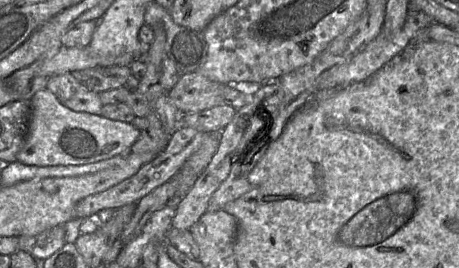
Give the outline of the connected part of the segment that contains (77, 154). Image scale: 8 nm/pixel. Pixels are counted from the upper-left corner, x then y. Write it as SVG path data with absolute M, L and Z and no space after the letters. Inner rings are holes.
M48 89L37 91L30 104L26 140L16 157L16 161L25 165L82 165L110 159L125 154L141 135L131 123L73 111Z

